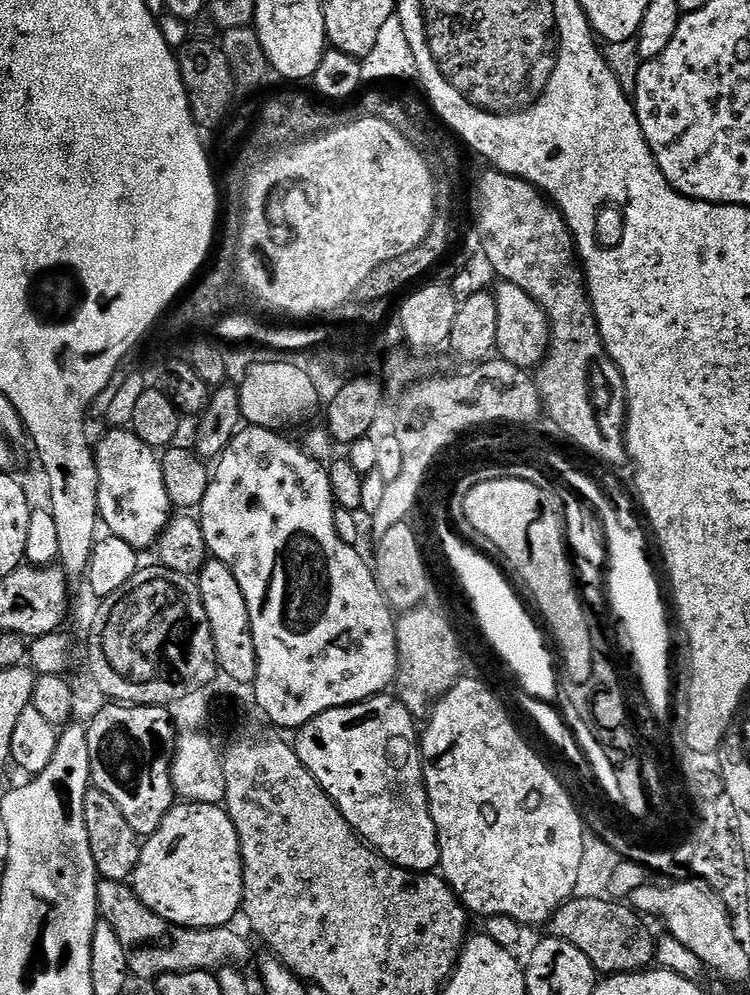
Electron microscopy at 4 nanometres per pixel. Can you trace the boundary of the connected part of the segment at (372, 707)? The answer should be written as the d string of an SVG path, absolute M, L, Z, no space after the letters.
M381 694L345 708L335 708L329 712L323 712L321 716L314 718L295 733L294 747L298 758L306 766L306 770L310 770L310 774L314 774L314 778L322 786L322 790L326 790L326 794L338 806L338 810L346 818L346 822L359 834L361 840L367 842L380 855L385 856L391 864L396 864L399 868L407 868L409 872L432 872L440 867L440 843L434 826L434 818L430 814L428 805L428 791L424 785L424 767L420 761L418 724L416 728L415 723L417 724L417 721L412 713L399 698L392 694Z

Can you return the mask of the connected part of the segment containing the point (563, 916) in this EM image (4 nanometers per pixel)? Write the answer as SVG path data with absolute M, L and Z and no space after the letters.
M573 895L572 899L561 904L560 909L552 914L551 920L546 925L546 931L551 939L565 940L570 942L570 946L582 950L582 954L586 954L586 958L590 958L597 973L623 974L625 972L643 972L653 967L658 940L657 937L652 937L651 930L644 925L644 922L646 922L645 917L627 903L617 902L612 898L599 900L598 898L578 898Z

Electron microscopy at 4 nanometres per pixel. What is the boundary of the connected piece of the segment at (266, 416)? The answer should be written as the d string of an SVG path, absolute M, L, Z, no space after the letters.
M281 362L254 364L245 380L239 383L238 392L243 421L251 427L264 427L272 431L288 430L284 428L306 421L322 404L313 379L307 376L303 370Z

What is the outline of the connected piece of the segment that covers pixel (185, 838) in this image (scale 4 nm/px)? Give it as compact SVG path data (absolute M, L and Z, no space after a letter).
M177 803L168 811L166 818L162 818L162 826L158 826L156 833L143 841L138 866L132 871L130 883L133 890L138 894L140 901L150 910L154 910L154 914L166 918L171 924L181 924L187 928L223 928L231 925L233 923L232 919L238 916L244 902L244 867L240 857L238 830L234 830L234 822L230 822L227 811L218 804Z

